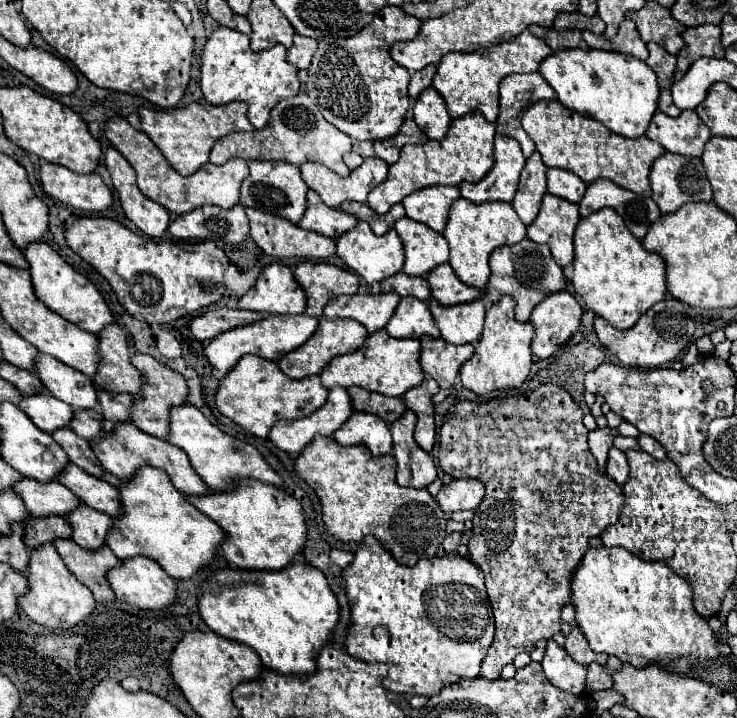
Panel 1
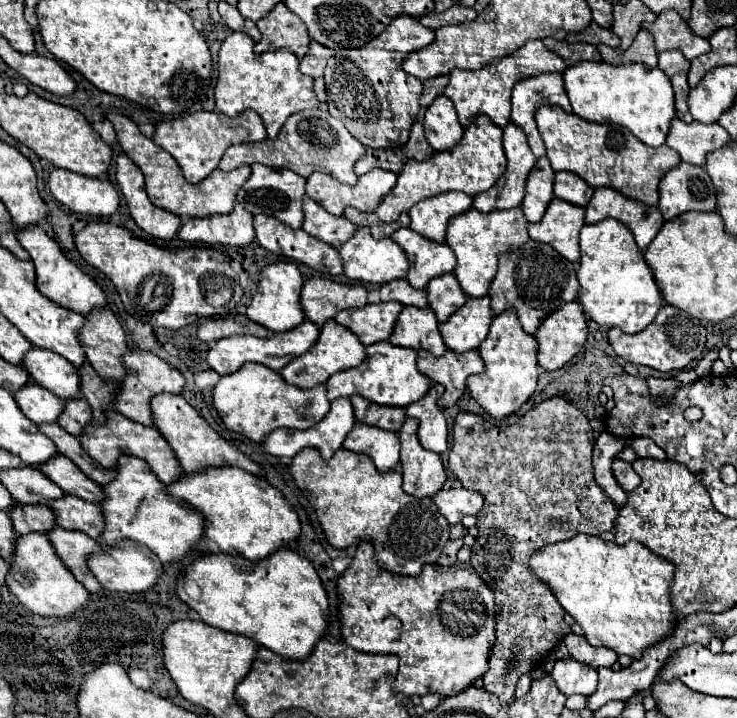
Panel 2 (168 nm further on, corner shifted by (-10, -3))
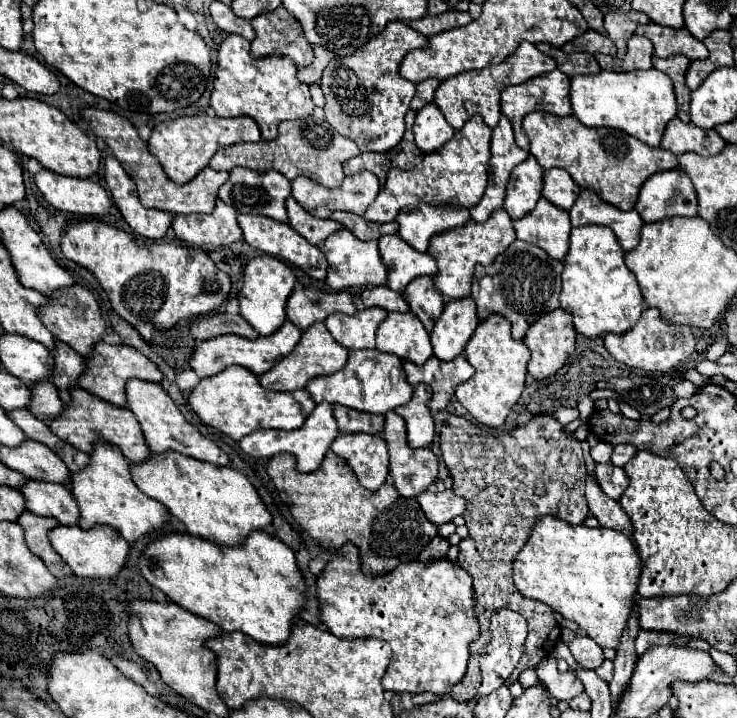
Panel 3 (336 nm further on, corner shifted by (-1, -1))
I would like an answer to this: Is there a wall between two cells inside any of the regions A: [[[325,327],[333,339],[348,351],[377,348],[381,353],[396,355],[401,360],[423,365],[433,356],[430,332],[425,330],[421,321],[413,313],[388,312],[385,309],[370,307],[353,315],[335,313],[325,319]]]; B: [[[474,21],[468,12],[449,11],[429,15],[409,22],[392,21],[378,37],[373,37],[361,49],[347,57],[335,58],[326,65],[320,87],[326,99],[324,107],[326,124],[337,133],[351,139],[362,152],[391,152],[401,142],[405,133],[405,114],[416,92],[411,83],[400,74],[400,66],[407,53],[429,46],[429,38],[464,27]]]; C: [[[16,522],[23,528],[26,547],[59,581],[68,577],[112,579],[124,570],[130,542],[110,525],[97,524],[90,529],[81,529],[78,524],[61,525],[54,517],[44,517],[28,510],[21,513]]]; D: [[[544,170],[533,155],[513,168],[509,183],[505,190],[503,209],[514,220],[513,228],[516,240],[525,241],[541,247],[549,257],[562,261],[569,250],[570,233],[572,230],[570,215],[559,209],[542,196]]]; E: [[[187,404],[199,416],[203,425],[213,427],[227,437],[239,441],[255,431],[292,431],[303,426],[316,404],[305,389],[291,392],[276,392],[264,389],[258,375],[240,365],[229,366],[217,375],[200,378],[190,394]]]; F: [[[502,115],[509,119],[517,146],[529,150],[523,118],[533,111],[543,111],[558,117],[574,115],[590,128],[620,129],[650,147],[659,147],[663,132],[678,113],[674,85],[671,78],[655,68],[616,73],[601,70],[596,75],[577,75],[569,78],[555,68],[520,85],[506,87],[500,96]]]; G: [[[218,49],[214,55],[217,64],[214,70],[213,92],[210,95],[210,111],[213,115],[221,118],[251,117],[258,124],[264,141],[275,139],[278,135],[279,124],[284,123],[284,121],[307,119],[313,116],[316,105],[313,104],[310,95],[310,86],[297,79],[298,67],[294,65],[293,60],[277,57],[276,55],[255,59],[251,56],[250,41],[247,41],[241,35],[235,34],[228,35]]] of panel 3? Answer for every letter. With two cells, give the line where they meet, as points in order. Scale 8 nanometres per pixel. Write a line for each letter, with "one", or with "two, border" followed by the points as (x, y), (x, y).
A: two, border (388, 312), (376, 329), (376, 347)
B: two, border (406, 24), (417, 30), (428, 38)
C: two, border (60, 524), (57, 524), (47, 534), (48, 540), (54, 551), (69, 567), (73, 576)
D: two, border (541, 195), (533, 208), (520, 218), (514, 220)
E: one
F: two, border (570, 78), (569, 102), (572, 106), (573, 114)
G: one

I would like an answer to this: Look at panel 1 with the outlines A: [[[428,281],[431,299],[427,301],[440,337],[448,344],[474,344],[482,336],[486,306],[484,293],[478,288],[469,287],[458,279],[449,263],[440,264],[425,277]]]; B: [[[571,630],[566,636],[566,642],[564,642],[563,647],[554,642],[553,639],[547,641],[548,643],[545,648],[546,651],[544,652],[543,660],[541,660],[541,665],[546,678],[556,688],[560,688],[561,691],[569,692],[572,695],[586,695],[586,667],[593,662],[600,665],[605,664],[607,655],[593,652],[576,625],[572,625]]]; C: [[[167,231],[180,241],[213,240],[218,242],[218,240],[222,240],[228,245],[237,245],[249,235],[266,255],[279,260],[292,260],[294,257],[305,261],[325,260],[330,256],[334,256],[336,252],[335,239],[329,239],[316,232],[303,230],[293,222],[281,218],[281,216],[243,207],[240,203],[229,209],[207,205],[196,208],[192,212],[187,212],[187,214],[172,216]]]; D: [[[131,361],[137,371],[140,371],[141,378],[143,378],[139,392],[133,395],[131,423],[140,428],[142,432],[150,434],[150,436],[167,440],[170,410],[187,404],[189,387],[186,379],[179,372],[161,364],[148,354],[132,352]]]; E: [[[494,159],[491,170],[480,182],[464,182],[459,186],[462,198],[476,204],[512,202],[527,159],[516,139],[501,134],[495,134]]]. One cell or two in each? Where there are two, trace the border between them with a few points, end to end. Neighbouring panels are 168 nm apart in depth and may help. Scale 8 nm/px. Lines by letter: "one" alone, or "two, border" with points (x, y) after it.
A: two, border (483, 297), (480, 296), (453, 305), (442, 305), (431, 299)
B: two, border (563, 646), (563, 649), (577, 663), (586, 666)
C: two, border (245, 207), (248, 221), (249, 234)
D: one
E: one

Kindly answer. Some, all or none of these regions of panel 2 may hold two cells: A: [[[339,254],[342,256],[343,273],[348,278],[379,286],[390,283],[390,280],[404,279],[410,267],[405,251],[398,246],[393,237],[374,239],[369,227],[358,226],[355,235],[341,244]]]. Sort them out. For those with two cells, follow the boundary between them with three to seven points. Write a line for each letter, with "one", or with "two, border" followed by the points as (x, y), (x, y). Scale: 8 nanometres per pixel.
A: one

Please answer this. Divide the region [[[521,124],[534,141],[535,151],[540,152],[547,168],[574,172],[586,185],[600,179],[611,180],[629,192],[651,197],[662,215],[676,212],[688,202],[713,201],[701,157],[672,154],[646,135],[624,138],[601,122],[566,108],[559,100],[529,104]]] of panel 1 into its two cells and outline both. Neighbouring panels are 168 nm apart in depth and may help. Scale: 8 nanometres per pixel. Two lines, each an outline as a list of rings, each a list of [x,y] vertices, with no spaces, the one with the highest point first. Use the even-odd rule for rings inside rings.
[[[559,100],[529,104],[521,120],[522,128],[532,138],[535,151],[542,155],[547,168],[574,172],[586,185],[605,179],[629,192],[651,197],[650,171],[652,164],[667,151],[647,136],[624,138],[597,120],[582,116],[562,105]]]
[[[666,152],[654,164],[649,174],[651,184],[651,198],[656,202],[662,215],[679,210],[688,202],[713,201],[713,192],[704,171],[701,157],[692,158]]]

